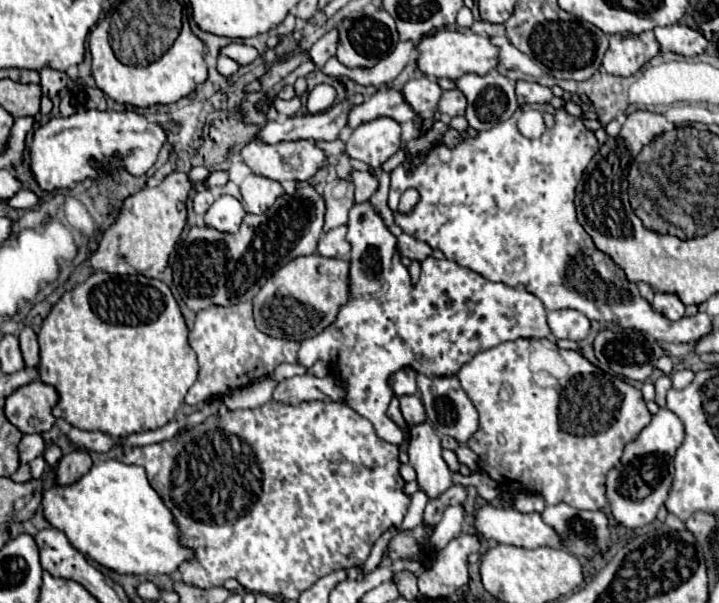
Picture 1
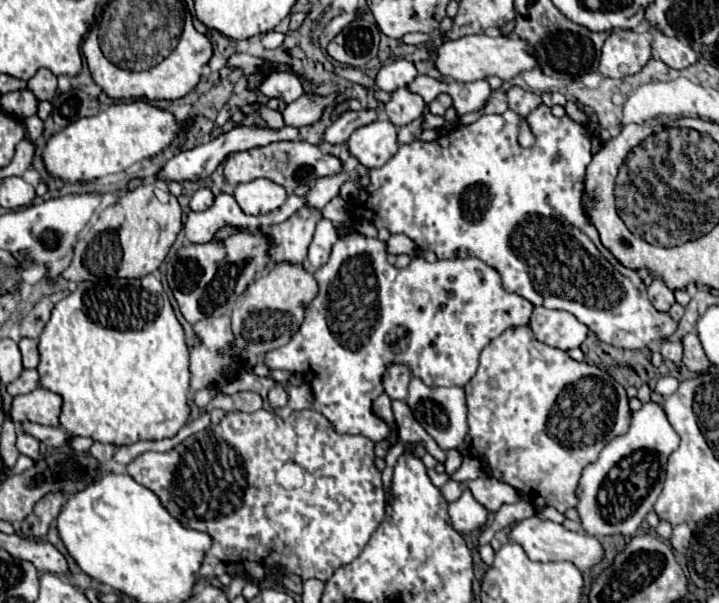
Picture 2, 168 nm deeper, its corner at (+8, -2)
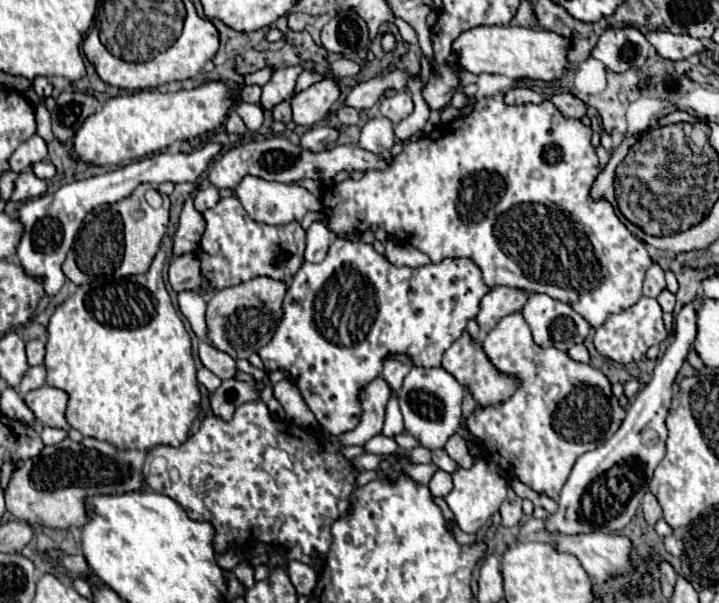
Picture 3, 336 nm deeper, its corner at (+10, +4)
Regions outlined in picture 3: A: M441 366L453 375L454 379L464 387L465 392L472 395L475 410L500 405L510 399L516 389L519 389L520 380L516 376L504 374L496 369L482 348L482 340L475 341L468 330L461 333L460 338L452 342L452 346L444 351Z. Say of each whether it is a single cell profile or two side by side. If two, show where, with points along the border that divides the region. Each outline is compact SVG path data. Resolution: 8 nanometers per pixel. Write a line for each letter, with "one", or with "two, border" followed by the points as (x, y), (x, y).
A: one

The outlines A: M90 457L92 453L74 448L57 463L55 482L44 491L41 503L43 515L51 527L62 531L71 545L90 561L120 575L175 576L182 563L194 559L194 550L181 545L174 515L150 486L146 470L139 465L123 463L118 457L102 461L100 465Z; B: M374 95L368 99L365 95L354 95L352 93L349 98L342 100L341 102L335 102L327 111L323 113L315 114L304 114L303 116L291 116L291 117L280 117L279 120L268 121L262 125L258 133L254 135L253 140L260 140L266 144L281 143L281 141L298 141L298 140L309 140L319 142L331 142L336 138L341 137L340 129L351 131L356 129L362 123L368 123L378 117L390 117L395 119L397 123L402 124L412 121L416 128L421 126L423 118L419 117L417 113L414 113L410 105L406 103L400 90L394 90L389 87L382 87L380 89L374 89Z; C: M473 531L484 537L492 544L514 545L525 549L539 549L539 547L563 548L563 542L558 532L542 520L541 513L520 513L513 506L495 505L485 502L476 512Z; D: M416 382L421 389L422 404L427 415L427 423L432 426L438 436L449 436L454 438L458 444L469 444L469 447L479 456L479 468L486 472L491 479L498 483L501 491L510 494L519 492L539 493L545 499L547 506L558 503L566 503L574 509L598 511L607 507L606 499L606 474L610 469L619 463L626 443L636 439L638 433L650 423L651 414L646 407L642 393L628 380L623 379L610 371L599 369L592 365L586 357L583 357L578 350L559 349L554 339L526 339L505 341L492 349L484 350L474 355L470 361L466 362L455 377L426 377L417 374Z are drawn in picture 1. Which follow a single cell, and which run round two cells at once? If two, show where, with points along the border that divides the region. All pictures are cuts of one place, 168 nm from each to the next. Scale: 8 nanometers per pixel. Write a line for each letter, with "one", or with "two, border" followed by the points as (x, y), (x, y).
A: two, border (94, 461), (92, 466), (72, 484), (54, 484)
B: two, border (364, 96), (362, 101), (347, 113), (347, 128)
C: one
D: two, border (457, 376), (460, 386), (471, 400), (478, 415), (476, 431), (468, 442)

